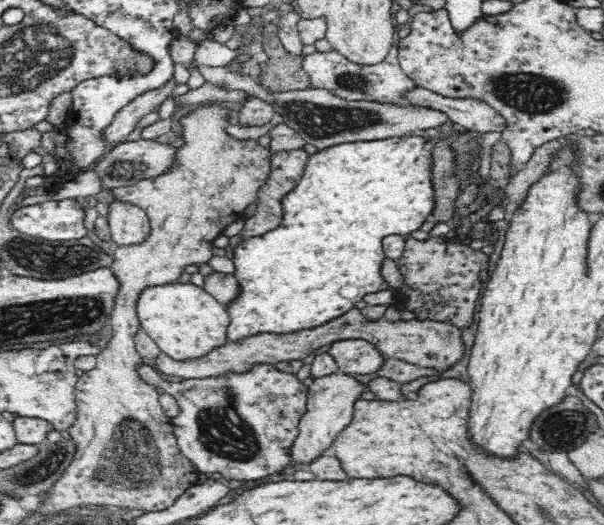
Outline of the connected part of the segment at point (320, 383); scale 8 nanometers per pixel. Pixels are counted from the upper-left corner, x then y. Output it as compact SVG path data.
M342 372L315 378L309 385L306 412L299 420L299 435L289 448L289 455L296 464L306 464L322 456L335 438L351 423L353 404L367 391L367 384L360 383L353 375Z

